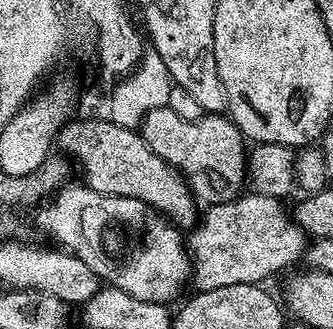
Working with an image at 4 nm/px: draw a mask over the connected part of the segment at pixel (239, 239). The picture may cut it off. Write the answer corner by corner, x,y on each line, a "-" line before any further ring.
254,191
234,201
212,205
199,226
186,238
190,272
195,289
216,289
226,285
259,285
266,277
287,269
304,256
309,238
283,211
280,198
266,197

